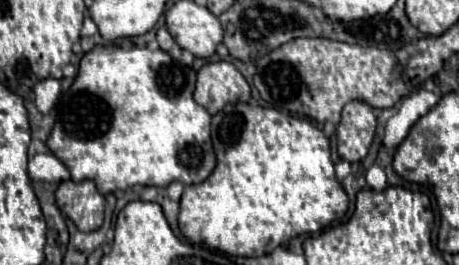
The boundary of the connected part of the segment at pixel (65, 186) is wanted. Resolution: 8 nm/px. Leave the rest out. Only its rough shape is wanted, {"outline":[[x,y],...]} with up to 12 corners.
{"outline":[[62,181],[56,205],[80,231],[104,221],[92,181]]}

